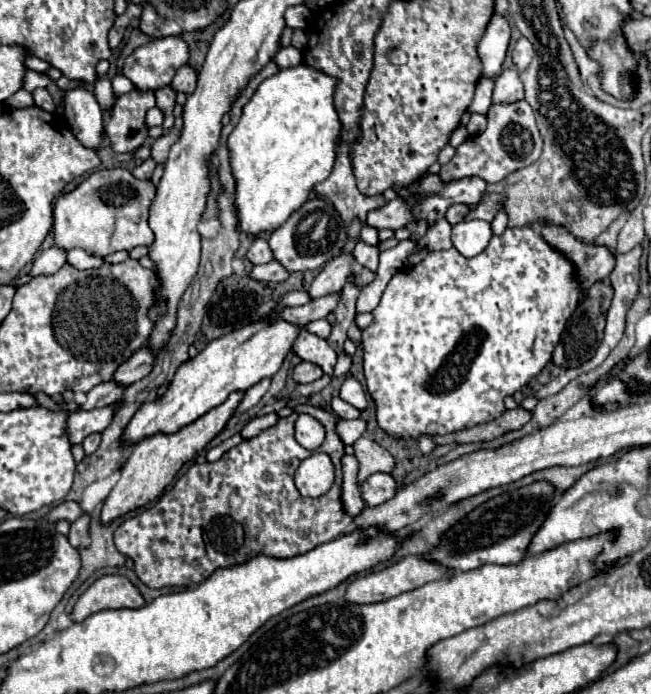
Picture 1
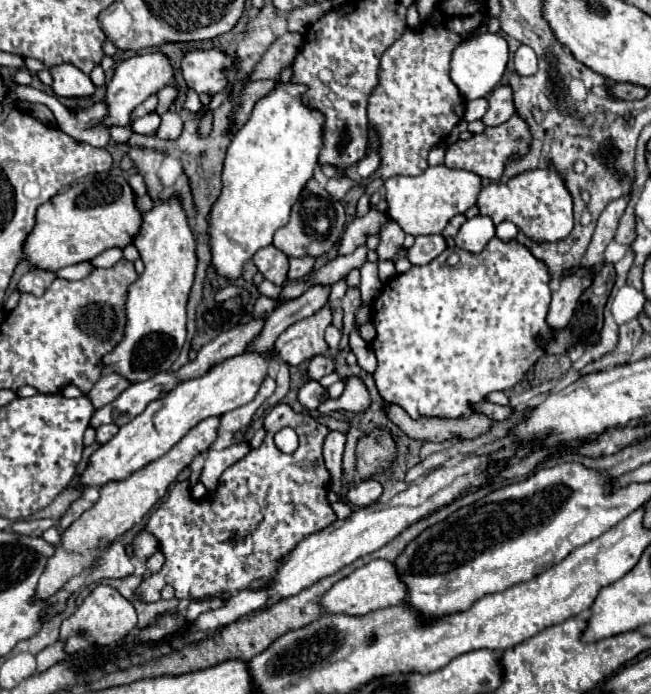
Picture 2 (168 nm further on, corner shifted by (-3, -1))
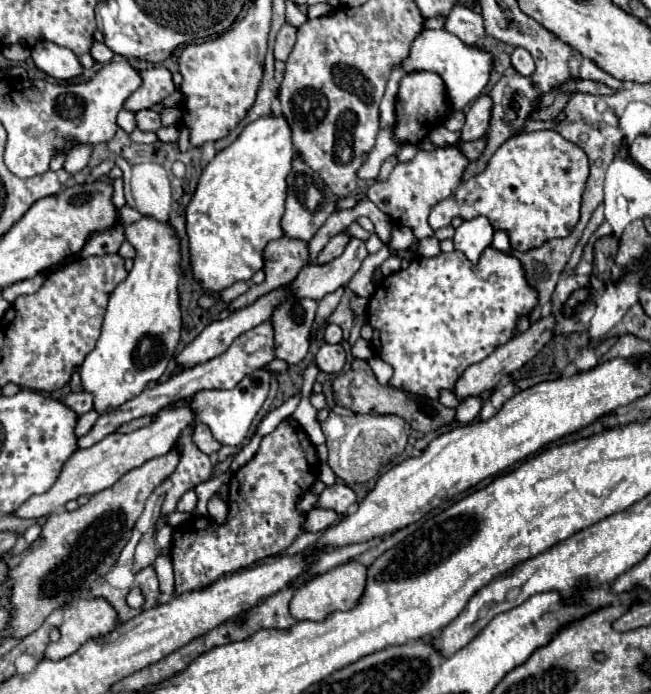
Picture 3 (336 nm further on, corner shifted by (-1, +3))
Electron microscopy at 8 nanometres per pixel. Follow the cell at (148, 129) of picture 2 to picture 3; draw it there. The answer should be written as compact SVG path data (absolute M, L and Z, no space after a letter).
M122 109L120 115L118 115L118 125L120 125L126 133L132 133L132 131L136 129L136 113Z

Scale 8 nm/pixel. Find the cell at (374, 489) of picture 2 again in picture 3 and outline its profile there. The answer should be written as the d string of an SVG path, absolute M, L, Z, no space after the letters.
M336 483L332 487L326 487L320 495L318 495L318 507L326 507L326 509L334 509L340 517L346 515L346 509L350 503L356 501L356 493L344 485L344 483Z

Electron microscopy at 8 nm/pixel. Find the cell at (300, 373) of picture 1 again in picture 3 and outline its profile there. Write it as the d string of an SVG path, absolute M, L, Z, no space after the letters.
M324 343L316 355L316 365L324 373L340 373L346 363L346 351L342 345Z

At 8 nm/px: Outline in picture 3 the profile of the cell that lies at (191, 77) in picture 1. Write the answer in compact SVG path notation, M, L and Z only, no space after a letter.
M154 109L138 111L136 113L136 121L138 121L138 129L142 129L142 131L158 131L162 127L160 113L156 113Z

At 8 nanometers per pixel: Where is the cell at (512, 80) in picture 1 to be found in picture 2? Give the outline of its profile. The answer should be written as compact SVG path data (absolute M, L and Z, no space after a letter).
M500 85L496 87L490 95L488 95L488 111L482 117L482 123L486 127L496 127L506 123L506 119L510 119L514 115L514 101L512 101L512 89L508 85Z

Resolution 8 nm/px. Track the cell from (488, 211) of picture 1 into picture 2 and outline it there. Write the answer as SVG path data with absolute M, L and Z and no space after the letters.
M554 167L532 169L512 177L506 183L494 181L482 187L476 207L480 215L490 217L496 225L502 221L514 223L528 239L536 243L562 241L572 231L572 195L566 189L566 183Z

